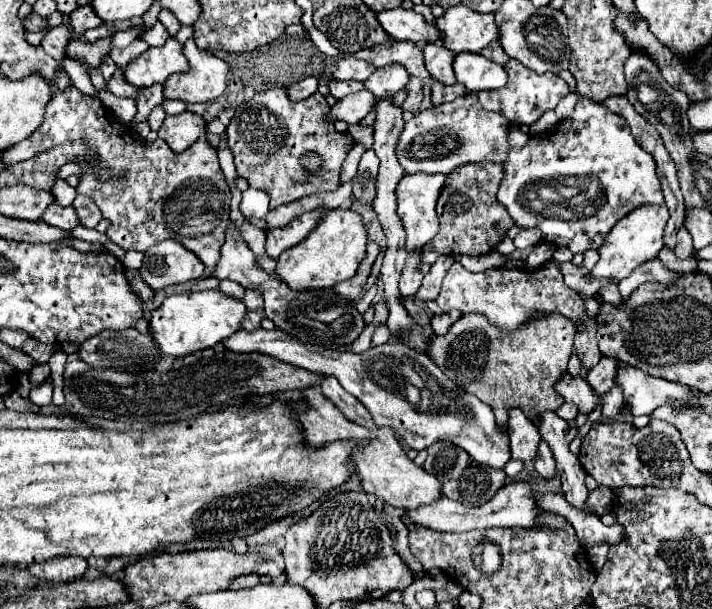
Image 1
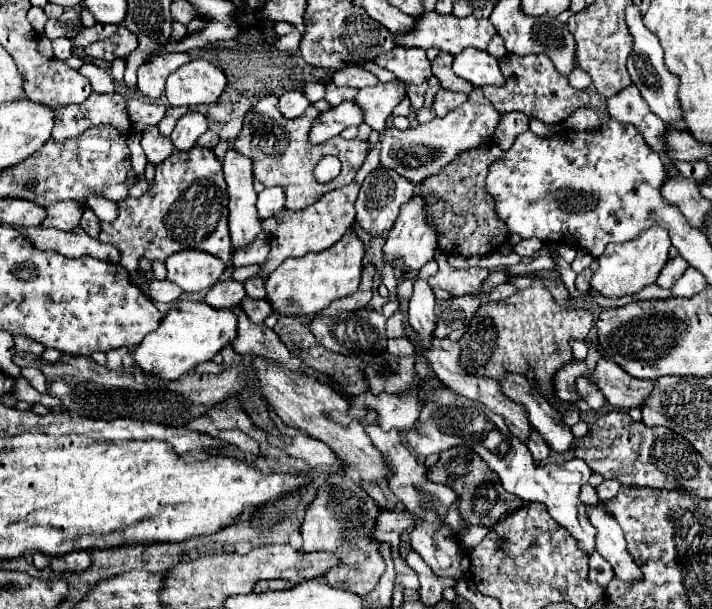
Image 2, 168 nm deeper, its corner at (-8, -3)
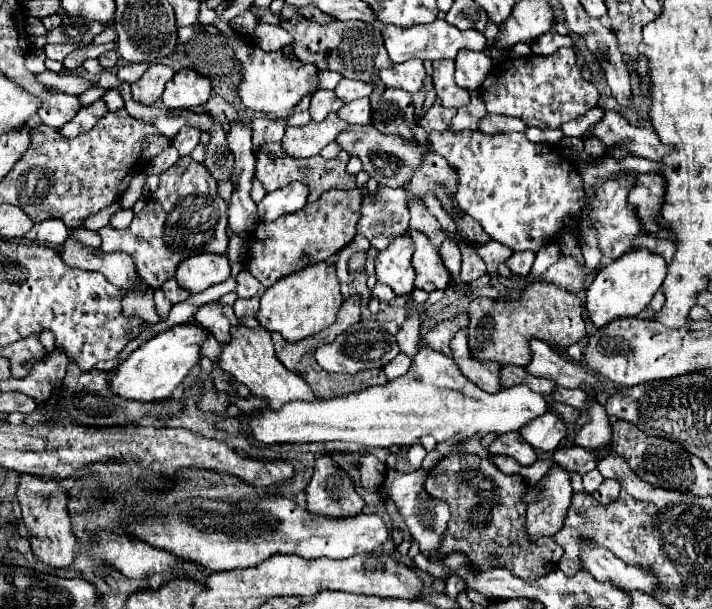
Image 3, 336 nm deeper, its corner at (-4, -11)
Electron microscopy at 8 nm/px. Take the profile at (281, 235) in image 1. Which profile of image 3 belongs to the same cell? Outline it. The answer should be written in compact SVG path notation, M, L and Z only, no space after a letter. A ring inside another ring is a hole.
M363 189L351 191L325 191L315 201L309 201L301 211L281 215L275 221L259 221L253 235L249 237L249 261L247 271L259 279L263 289L269 289L279 279L297 273L313 263L321 263L331 255L339 253L357 235L357 221L361 217Z

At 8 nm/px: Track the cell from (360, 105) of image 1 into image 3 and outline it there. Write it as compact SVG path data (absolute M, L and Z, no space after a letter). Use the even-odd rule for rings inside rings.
M333 113L321 123L309 121L303 127L287 127L281 145L291 157L313 157L319 155L319 151L327 143L331 143L345 127L347 123L341 123L341 119L337 119L337 115Z

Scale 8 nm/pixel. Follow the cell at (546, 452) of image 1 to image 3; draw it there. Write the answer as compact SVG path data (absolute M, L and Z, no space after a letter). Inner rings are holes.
M519 433L497 437L493 441L493 445L489 447L489 451L499 453L499 455L509 455L509 457L517 459L521 465L533 465L537 461L535 449Z

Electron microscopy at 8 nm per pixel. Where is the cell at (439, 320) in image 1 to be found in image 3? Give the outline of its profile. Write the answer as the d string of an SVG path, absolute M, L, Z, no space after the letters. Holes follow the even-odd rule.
M459 315L455 319L449 319L449 321L443 321L441 325L437 325L435 329L431 329L429 333L423 335L421 343L425 343L427 347L435 349L435 351L441 351L445 355L451 355L451 339L453 335L459 331L459 329L465 329L467 327L467 315Z

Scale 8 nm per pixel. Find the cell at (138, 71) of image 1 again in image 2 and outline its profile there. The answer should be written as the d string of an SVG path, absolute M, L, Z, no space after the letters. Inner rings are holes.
M165 53L149 63L143 63L137 71L139 77L139 91L151 99L157 99L163 95L165 89L165 79L169 73L173 73L177 67L189 63L191 57L187 53Z

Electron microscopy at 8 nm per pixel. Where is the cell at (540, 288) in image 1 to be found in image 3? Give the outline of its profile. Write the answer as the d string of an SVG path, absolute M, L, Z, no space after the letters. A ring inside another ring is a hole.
M415 229L407 231L413 239L413 257L411 265L417 273L415 287L423 291L437 291L437 289L449 289L449 275L445 267L441 267L441 257L437 255L437 249L431 245L431 241Z

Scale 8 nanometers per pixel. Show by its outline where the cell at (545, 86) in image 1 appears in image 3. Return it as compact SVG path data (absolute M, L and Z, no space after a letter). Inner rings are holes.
M561 47L551 55L529 55L497 63L481 89L489 113L519 117L527 127L539 129L559 129L563 123L579 119L597 107L599 101L597 87L581 77L577 55L571 47Z

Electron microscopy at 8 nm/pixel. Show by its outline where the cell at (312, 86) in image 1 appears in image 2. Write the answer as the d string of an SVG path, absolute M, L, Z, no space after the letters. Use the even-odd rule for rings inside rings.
M293 89L293 91L285 91L279 97L279 109L287 119L295 119L301 113L305 113L305 109L311 105L311 101L307 99L305 91L301 89Z

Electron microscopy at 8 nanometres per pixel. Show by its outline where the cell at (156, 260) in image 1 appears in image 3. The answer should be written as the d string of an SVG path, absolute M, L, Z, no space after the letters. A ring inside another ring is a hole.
M201 253L185 259L185 263L181 263L181 267L177 269L175 277L187 291L201 293L207 287L229 279L229 275L231 267L225 255Z

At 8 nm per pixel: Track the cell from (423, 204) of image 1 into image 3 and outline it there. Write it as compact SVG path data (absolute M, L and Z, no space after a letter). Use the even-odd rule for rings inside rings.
M403 235L395 243L391 243L385 251L381 251L375 259L377 281L385 283L393 289L395 295L407 297L413 291L413 265L411 265L413 245L409 243L409 235Z

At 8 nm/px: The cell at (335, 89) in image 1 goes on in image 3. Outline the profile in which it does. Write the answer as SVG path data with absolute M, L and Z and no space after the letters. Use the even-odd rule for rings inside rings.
M317 89L311 97L311 107L309 107L309 115L313 121L323 121L329 113L335 113L343 107L341 99L337 99L337 95L333 91L327 89Z

